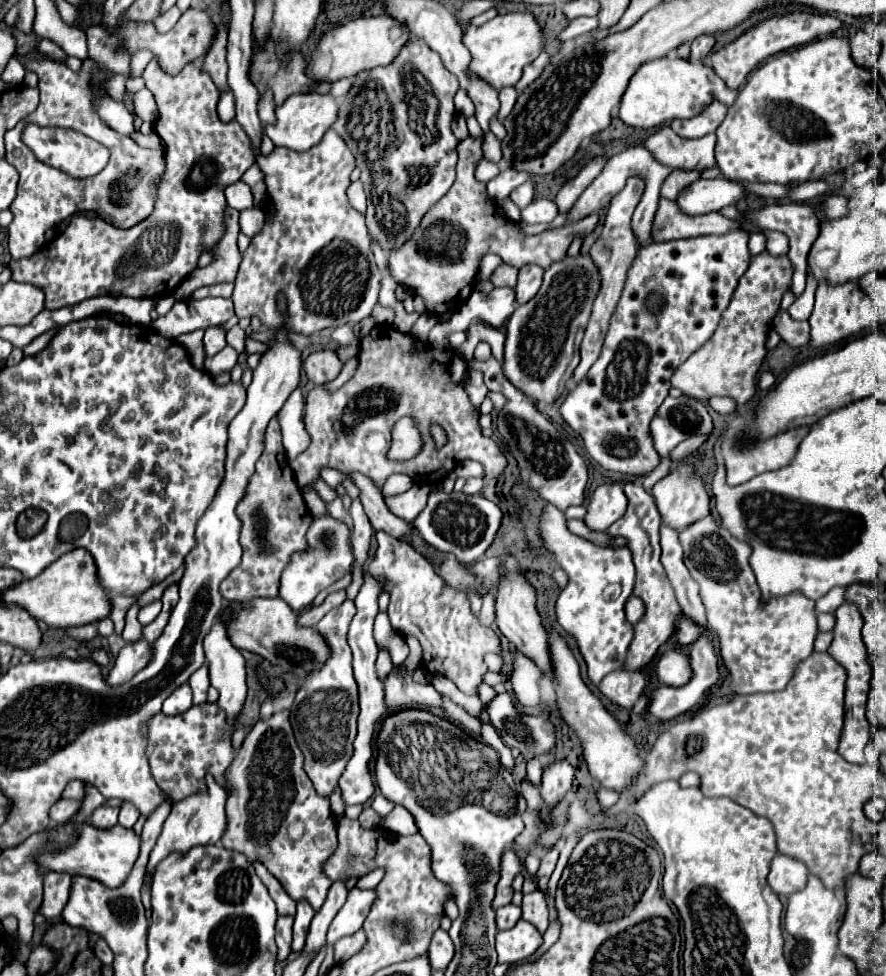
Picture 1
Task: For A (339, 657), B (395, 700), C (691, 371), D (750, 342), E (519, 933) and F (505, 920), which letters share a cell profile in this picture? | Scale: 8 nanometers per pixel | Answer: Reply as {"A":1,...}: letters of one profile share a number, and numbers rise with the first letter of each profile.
{"A":1,"B":2,"C":3,"D":3,"E":4,"F":5}

